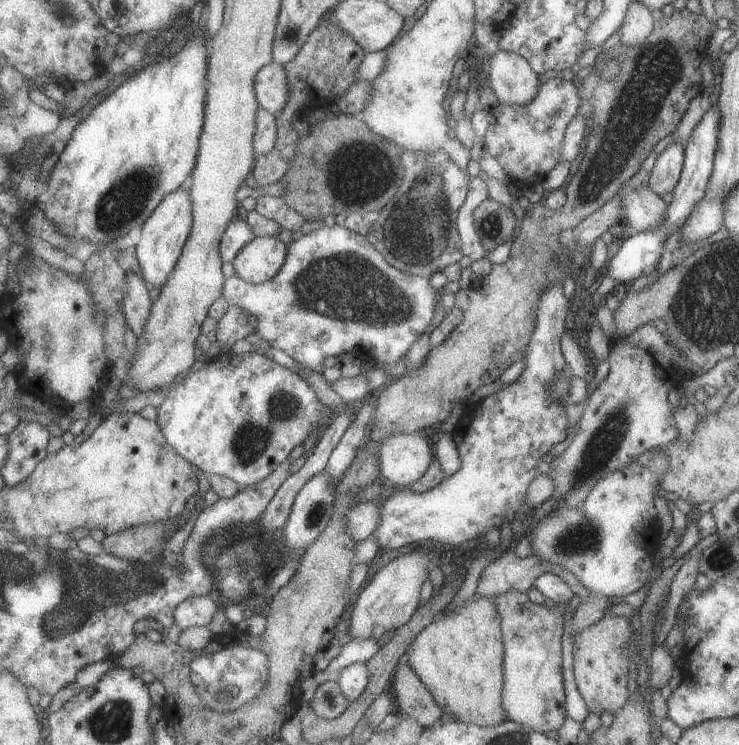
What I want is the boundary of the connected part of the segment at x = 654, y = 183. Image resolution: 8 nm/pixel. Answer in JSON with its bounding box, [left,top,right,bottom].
[648,141,685,197]

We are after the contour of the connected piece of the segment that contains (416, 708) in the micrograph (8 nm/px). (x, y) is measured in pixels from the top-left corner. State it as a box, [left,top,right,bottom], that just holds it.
[393,662,445,729]

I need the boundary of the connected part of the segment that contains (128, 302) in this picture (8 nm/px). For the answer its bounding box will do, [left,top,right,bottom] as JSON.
[123,270,155,337]

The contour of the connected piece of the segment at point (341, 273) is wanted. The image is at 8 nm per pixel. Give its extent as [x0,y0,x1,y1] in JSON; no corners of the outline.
[224,223,442,373]

